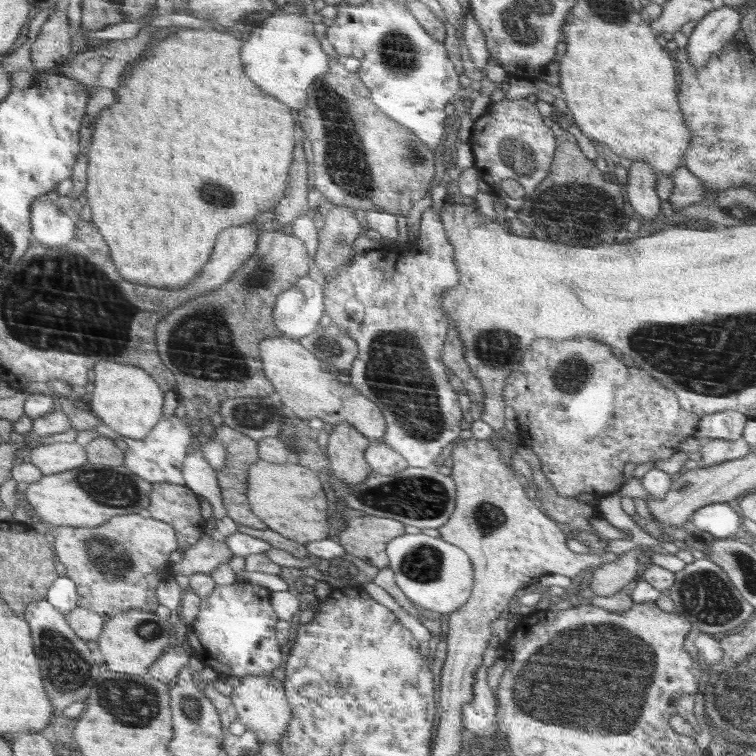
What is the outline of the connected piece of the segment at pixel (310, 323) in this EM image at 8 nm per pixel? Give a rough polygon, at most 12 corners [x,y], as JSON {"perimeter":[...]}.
{"perimeter":[[309,274],[284,291],[274,323],[285,337],[320,327],[323,287]]}

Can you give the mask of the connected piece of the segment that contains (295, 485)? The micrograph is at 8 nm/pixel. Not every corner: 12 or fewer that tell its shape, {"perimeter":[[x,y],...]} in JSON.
{"perimeter":[[259,459],[252,511],[300,544],[328,536],[328,500],[310,468]]}

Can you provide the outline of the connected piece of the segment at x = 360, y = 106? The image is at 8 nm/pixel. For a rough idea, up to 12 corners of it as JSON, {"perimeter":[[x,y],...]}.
{"perimeter":[[340,58],[297,110],[314,185],[406,216],[434,150]]}

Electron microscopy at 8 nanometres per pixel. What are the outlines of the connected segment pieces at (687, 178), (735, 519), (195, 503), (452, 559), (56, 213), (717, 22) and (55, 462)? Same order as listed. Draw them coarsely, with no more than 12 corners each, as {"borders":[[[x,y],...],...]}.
{"borders":[[[686,166],[674,174],[666,203],[698,205],[708,190]],[[734,503],[694,511],[696,528],[717,539],[743,532]],[[153,483],[147,514],[175,525],[180,548],[206,531],[197,494]],[[442,537],[387,544],[402,593],[443,617],[474,590],[474,565]],[[47,195],[32,210],[33,242],[60,248],[77,218]],[[724,5],[697,22],[686,46],[695,68],[740,31],[742,13]],[[63,439],[34,444],[31,462],[46,475],[88,463],[86,447]]]}

